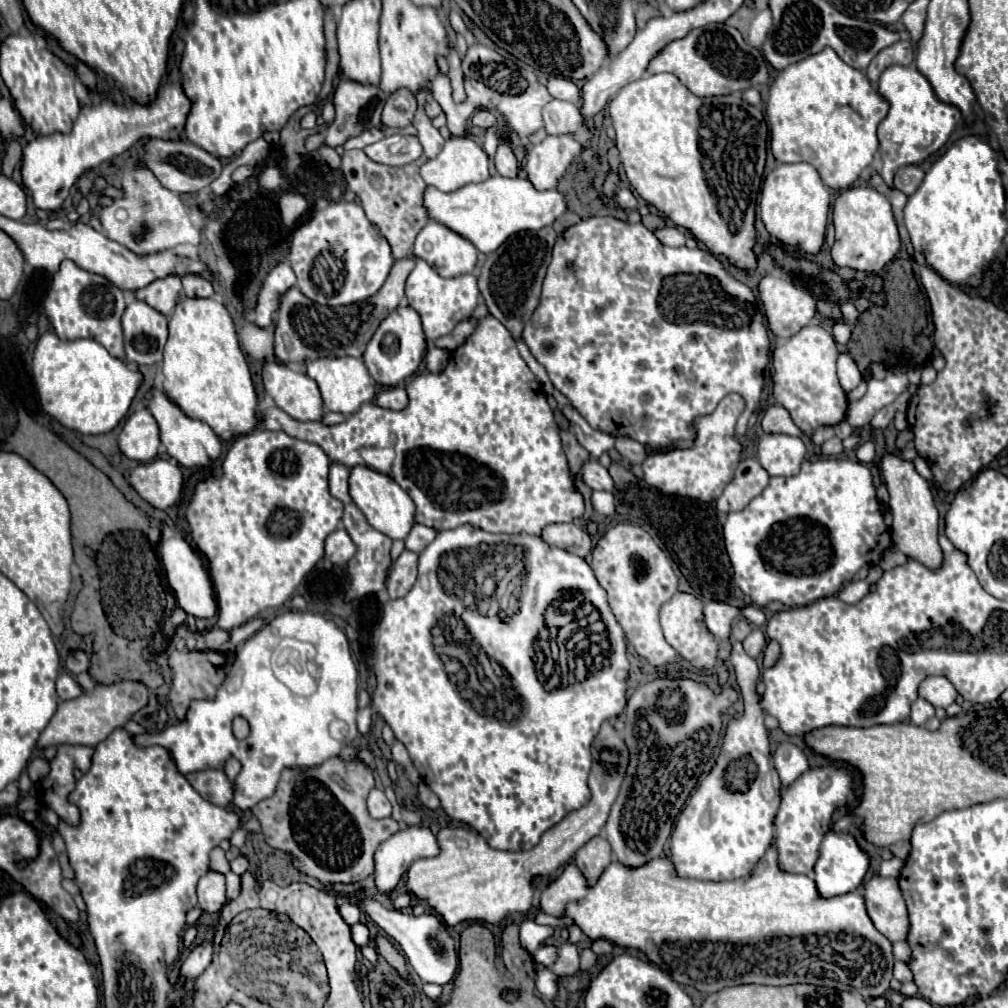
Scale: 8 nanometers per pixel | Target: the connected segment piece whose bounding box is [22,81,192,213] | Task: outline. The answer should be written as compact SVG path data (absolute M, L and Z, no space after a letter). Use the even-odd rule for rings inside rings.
M182 81L174 85L164 85L158 91L156 101L150 105L132 105L120 107L112 101L102 101L100 105L82 107L78 119L72 125L70 133L54 133L48 137L38 137L24 149L22 179L32 193L32 201L42 211L62 209L72 185L78 177L98 167L102 161L108 161L116 155L130 151L136 143L144 139L180 139L184 133L184 121L192 109L190 97L182 89Z

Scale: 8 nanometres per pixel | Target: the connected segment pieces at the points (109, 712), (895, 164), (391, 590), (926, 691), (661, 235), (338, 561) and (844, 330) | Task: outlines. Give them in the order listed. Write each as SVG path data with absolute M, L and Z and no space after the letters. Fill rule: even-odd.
M120 681L112 685L96 685L92 691L84 691L80 697L64 701L58 705L56 715L52 721L46 725L44 733L38 739L40 747L48 745L60 745L60 743L70 743L70 745L98 745L104 741L114 729L124 727L134 713L144 709L148 705L148 687L140 681ZM138 691L142 697L140 701L132 701L132 693Z
M890 65L878 81L878 93L888 99L890 111L878 125L878 141L882 155L880 177L888 187L893 187L894 173L902 165L912 165L924 161L928 155L938 151L954 131L956 123L962 119L960 109L950 103L942 103L930 81L916 69L904 65Z
M404 551L398 557L398 561L394 563L392 575L388 579L388 595L392 599L404 597L412 589L416 581L416 565L418 565L418 555L412 551Z
M926 677L922 683L920 683L920 689L918 689L920 697L924 697L926 701L930 701L934 707L948 707L954 703L956 699L956 689L954 685L946 679L946 677Z
M664 227L664 229L658 229L658 231L656 231L656 237L658 237L664 245L670 245L670 247L680 247L680 245L686 243L684 233L680 233L676 227Z
M336 529L334 533L328 535L326 539L326 557L334 563L334 565L344 565L348 563L352 557L356 555L356 545L354 541L348 537L346 529Z
M836 323L832 335L834 335L834 339L836 339L838 343L842 343L842 345L848 343L848 339L850 339L850 325L848 325L848 323Z

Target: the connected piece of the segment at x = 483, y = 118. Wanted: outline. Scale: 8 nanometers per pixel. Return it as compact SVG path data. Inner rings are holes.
M482 109L482 111L478 111L478 113L474 115L472 123L474 123L476 127L484 127L484 129L488 129L488 127L494 127L494 125L498 125L498 117L496 117L492 111L486 111L486 109Z

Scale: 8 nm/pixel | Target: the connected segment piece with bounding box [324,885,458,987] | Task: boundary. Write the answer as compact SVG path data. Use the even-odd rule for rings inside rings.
M324 885L324 893L332 895L338 907L344 905L344 903L358 905L364 915L368 915L380 929L386 931L388 937L392 937L402 947L404 957L408 959L408 963L412 965L412 969L416 971L416 975L420 977L422 983L436 983L436 985L444 987L446 983L450 983L456 977L456 973L458 973L456 943L454 943L454 939L452 939L452 935L450 935L450 931L448 931L448 927L446 927L446 923L442 921L440 915L436 915L432 911L422 913L422 915L412 915L412 913L402 913L400 909L386 909L374 897L336 891L332 885Z

